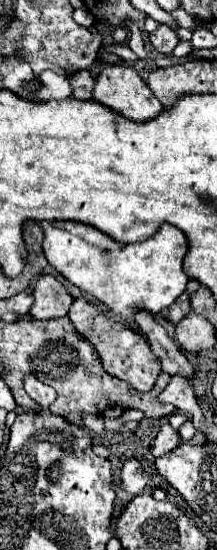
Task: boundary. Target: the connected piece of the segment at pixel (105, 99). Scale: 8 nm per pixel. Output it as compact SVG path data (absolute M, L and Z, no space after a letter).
M104 65L96 77L96 87L94 87L92 99L100 105L106 105L114 113L118 113L130 121L136 121L136 123L150 121L162 111L162 103L158 101L158 97L152 95L150 87L128 65Z

